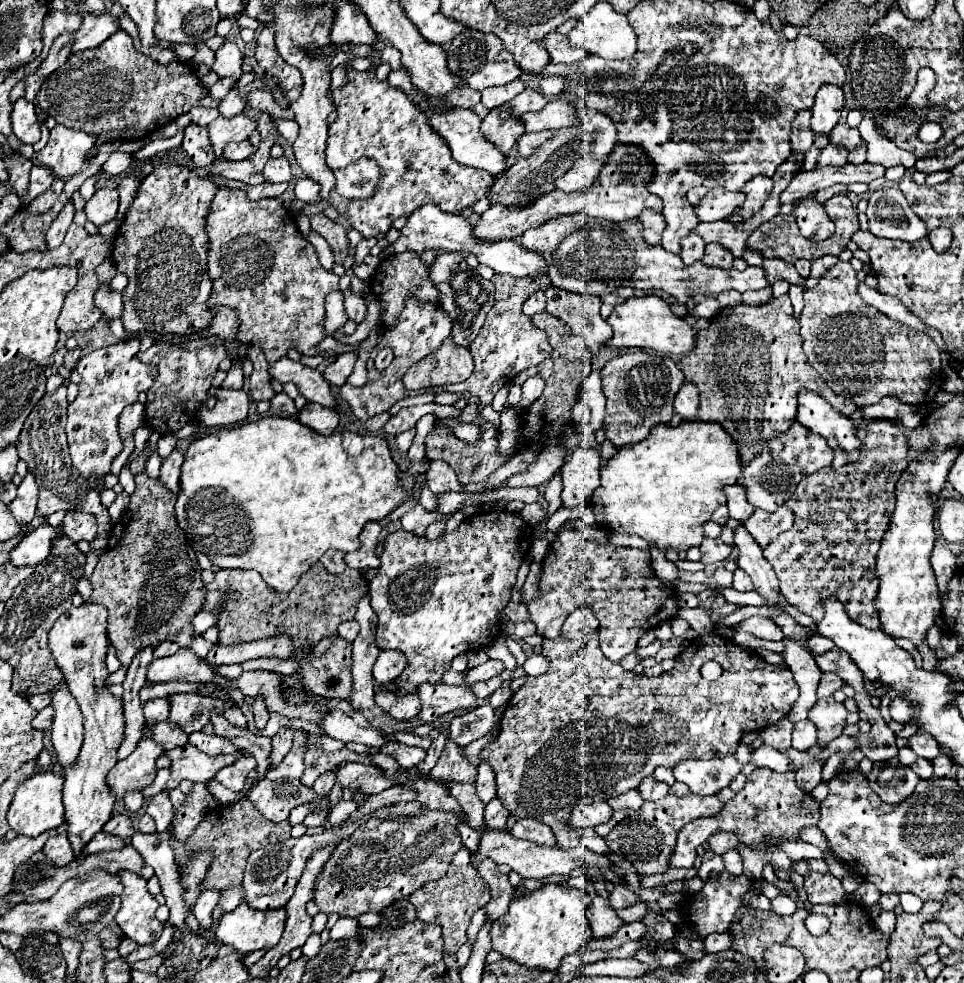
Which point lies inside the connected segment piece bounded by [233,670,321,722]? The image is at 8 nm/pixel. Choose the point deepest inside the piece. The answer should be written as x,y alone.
251,683

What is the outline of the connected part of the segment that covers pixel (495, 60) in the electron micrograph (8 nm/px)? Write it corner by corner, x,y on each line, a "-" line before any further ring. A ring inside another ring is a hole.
467,30
461,32
447,48
447,64
449,70
457,76
461,76
467,86
475,88
475,90
485,90
489,86
503,86
515,78
521,76
521,68
515,64
513,54
507,52
501,44
501,40
493,34
483,34
477,30

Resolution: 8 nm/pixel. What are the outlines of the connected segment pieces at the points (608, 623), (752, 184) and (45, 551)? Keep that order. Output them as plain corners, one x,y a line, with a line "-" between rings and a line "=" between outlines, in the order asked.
561,530
549,546
539,588
541,598
527,604
531,620
537,624
537,634
555,638
555,630
563,626
565,618
579,604
589,604
601,620
601,646
607,646
605,656
613,662
621,662
623,656
635,652
637,640
647,630
673,620
679,608
673,584
655,578
649,552
613,544
597,544
595,548
577,530
=
755,176
753,180
749,180
749,184
745,184
745,188
741,188
741,192
745,194
745,202
741,204
743,210
761,210
763,202
769,198
769,192
773,190
773,180
765,178
765,176
=
41,524
39,528
31,530
17,548
11,552
11,562
15,566
35,566
43,562
53,548
53,540
61,536
61,526
49,526

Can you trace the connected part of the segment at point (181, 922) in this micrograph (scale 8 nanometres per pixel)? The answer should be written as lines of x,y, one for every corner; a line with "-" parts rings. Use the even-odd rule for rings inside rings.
135,832
131,836
133,848
143,856
145,864
153,866
155,876
161,882
161,894
165,896
165,904
171,910
169,922
173,926
177,926
179,930
187,930
185,918
189,914
189,906
183,900
185,890
181,888
179,868
177,868
177,862
175,862
175,852
169,846
169,840
171,840
169,832
163,832
163,834

